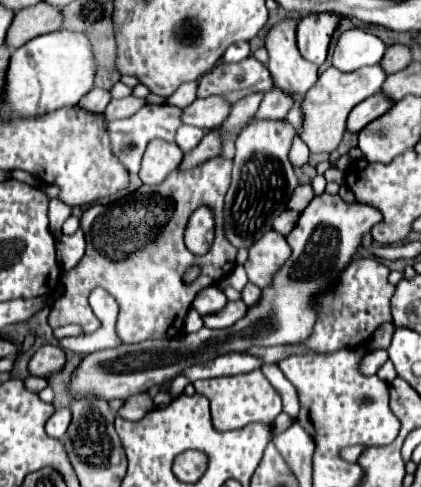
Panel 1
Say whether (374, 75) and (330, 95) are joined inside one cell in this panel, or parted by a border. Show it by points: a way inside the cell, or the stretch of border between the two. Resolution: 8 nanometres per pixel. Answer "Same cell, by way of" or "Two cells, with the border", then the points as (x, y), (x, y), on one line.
Same cell, by way of (357, 95)

